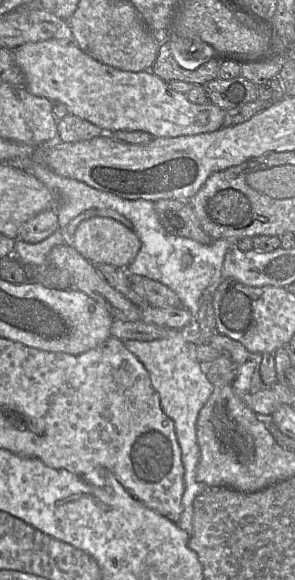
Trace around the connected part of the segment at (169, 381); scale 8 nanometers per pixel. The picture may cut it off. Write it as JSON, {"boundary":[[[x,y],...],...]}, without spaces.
{"boundary":[[[182,329],[172,330],[167,337],[162,339],[153,341],[126,340],[123,341],[123,344],[147,369],[152,383],[159,393],[162,410],[174,421],[181,448],[185,483],[182,496],[183,511],[176,523],[190,537],[193,529],[194,499],[208,486],[196,479],[200,461],[196,423],[199,412],[211,396],[214,386],[196,357],[196,345],[185,340]]]}

